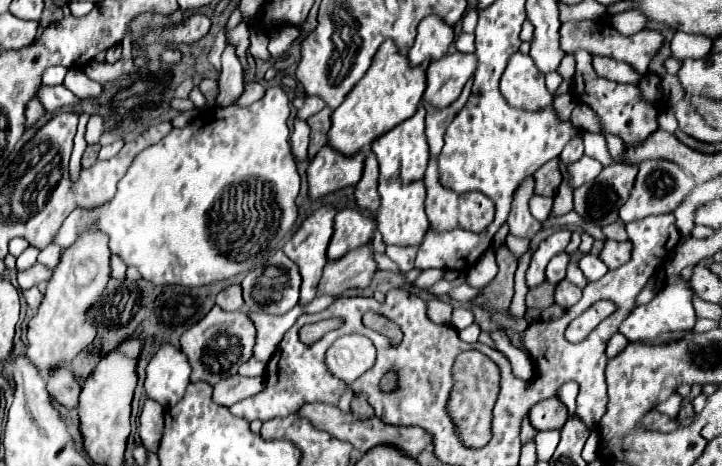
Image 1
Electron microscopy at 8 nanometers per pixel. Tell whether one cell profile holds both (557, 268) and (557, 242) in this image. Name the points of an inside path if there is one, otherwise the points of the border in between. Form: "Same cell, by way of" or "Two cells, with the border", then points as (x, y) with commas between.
Two cells, with the border (546, 275), (546, 268), (549, 264), (549, 261), (551, 261), (551, 259), (553, 259), (555, 255), (565, 252)

